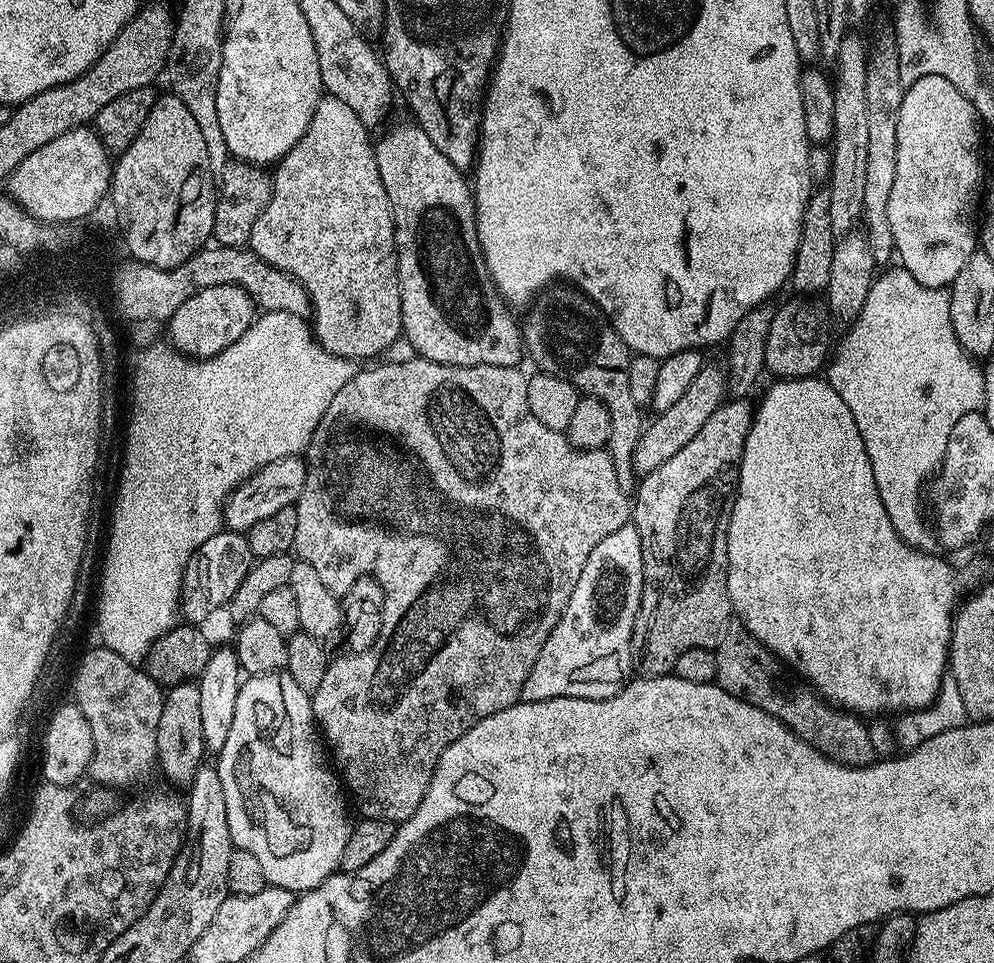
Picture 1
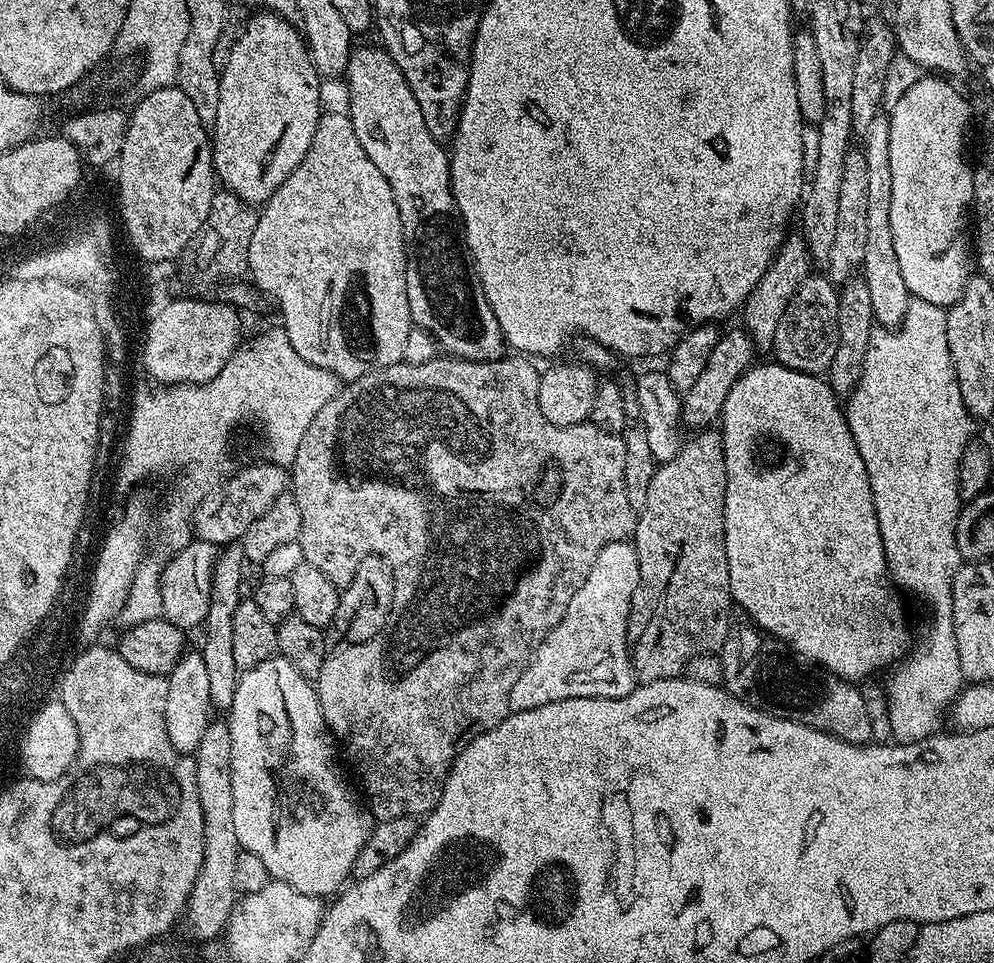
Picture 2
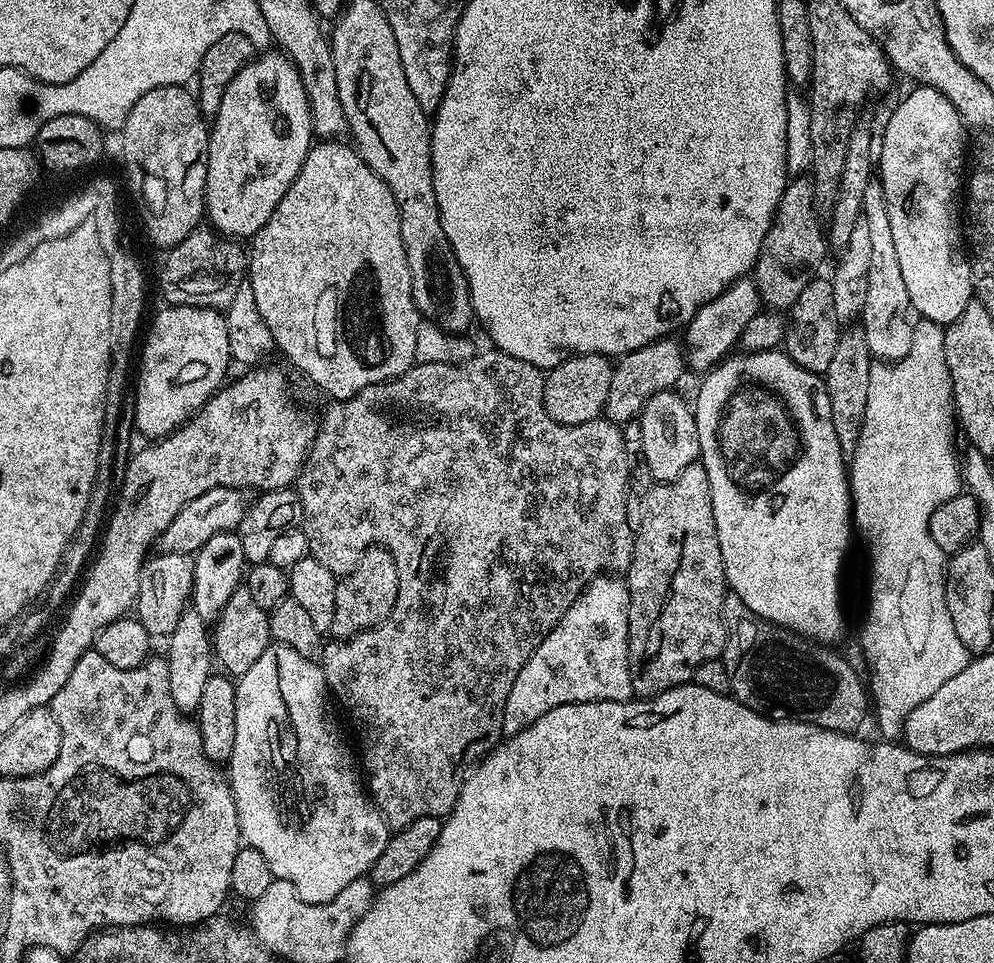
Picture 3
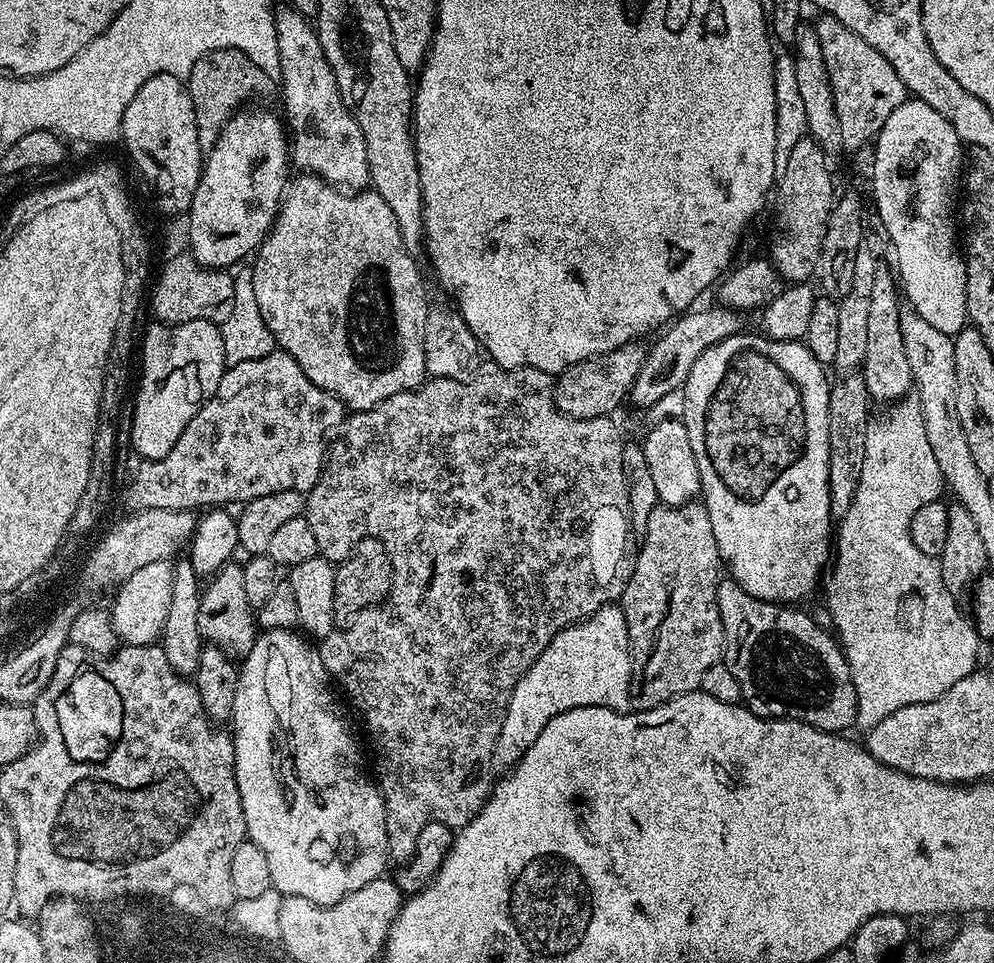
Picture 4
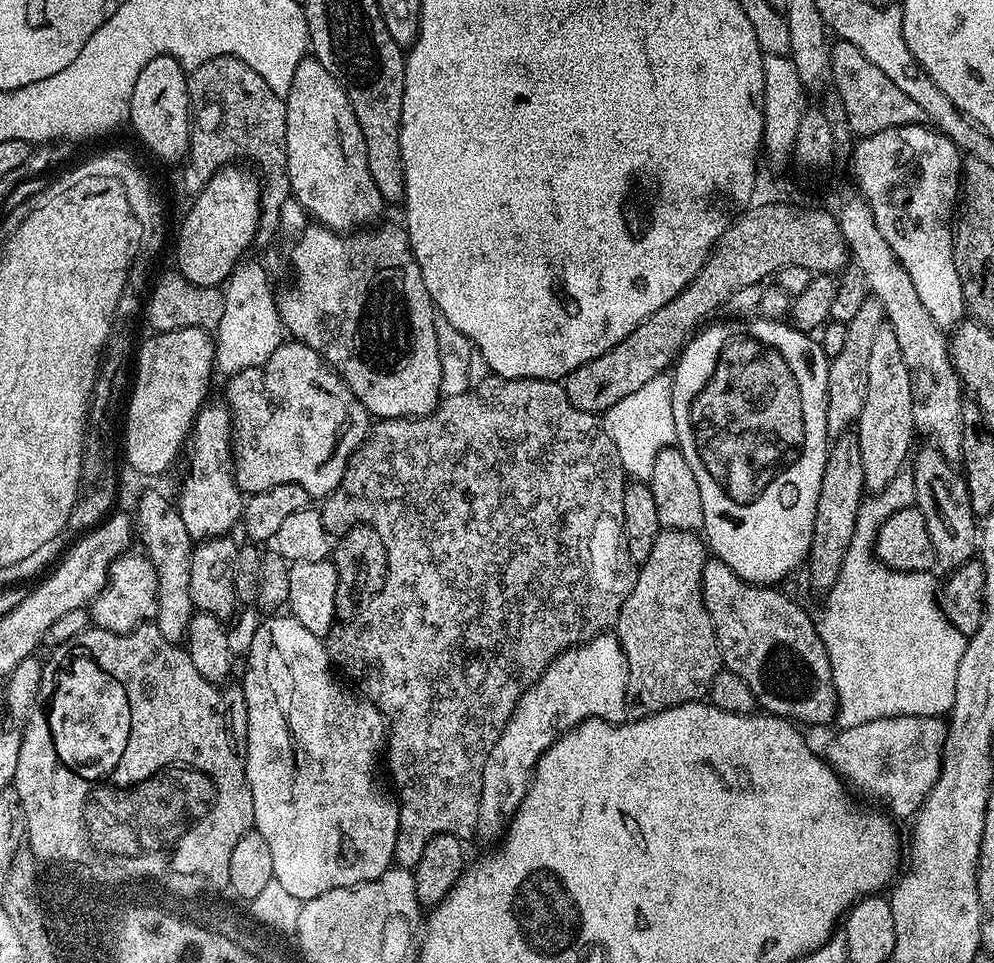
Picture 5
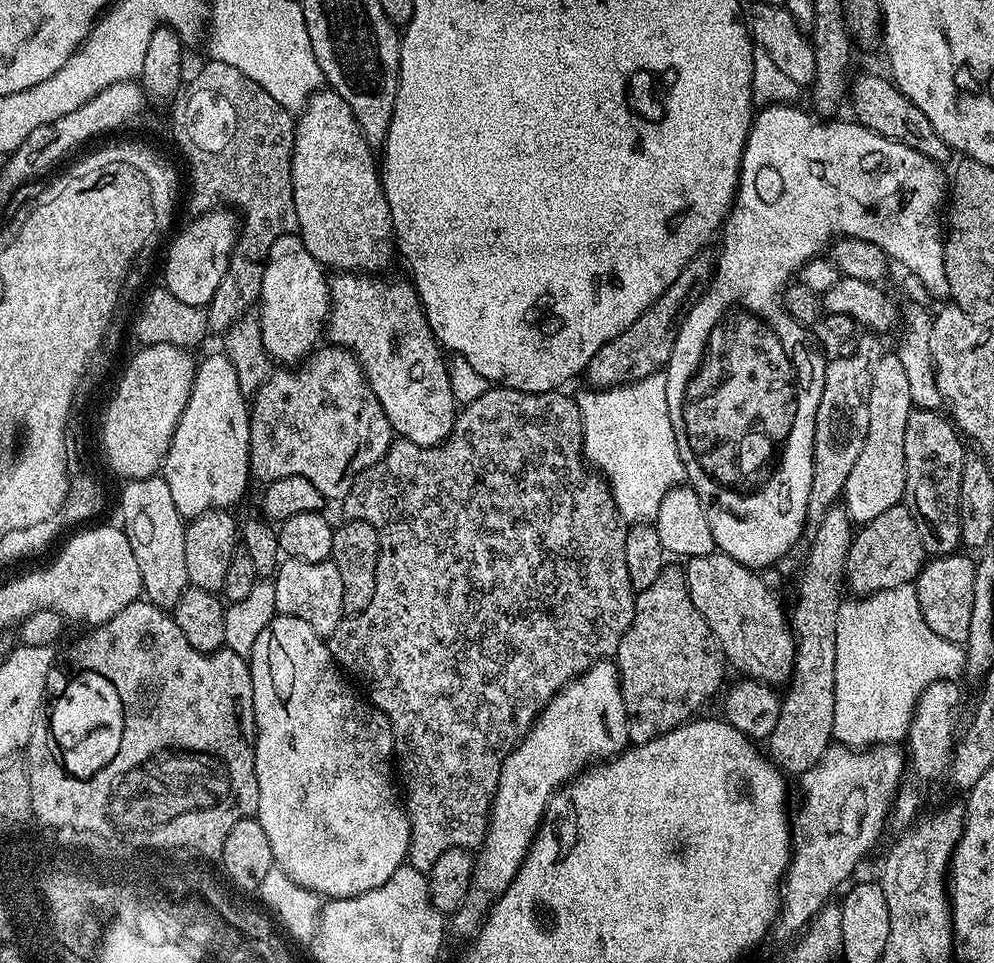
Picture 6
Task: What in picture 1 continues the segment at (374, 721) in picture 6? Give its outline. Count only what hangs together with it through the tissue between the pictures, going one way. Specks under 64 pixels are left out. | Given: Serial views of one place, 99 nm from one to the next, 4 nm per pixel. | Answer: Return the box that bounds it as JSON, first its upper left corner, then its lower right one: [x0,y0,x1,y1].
[215,670,354,894]

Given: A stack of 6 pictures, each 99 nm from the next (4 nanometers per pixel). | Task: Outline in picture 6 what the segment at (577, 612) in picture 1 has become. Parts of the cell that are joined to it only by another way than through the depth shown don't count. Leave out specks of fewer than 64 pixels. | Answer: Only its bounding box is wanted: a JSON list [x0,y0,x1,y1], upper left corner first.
[450,659,629,942]

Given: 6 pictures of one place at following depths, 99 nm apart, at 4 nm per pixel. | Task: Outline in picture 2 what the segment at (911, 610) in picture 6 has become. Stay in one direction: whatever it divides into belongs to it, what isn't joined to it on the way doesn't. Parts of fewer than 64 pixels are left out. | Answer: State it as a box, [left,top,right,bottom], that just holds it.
[846,299,973,744]

